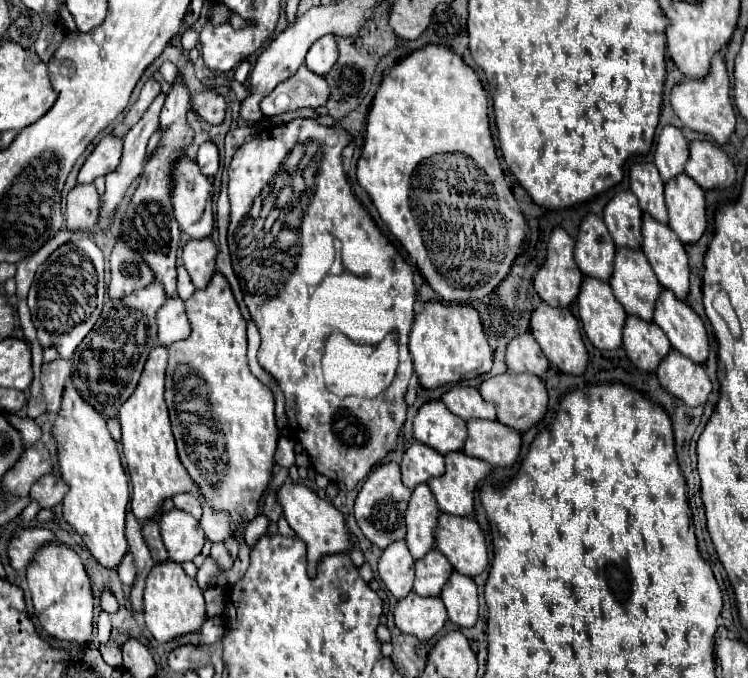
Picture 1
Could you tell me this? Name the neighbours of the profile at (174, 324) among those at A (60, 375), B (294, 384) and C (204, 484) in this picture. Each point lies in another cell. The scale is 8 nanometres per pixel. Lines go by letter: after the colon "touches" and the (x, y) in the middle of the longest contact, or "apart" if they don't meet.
A: apart
B: apart
C: touches (190, 327)

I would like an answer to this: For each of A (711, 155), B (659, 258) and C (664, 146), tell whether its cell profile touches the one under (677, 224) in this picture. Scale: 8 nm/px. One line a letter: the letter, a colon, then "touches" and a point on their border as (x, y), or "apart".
A: touches (694, 181)
B: touches (676, 234)
C: touches (674, 177)

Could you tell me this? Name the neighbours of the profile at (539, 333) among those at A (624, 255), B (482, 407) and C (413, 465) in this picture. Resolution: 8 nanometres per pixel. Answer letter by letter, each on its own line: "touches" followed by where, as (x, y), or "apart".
A: apart
B: apart
C: apart

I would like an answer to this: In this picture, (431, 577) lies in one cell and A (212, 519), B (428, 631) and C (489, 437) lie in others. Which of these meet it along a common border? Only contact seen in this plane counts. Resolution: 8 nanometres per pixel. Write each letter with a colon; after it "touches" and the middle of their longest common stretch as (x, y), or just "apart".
A: apart
B: touches (424, 596)
C: apart

